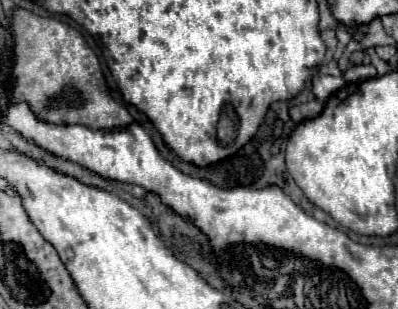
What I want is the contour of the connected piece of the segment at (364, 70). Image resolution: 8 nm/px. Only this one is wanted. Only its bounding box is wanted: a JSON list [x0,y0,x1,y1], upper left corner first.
[345,65,377,81]

